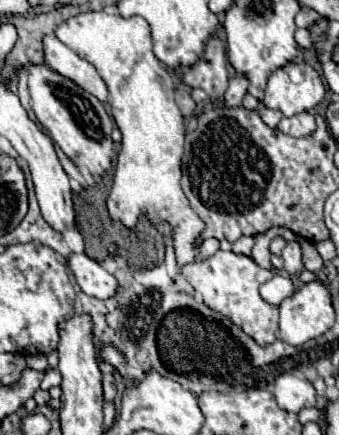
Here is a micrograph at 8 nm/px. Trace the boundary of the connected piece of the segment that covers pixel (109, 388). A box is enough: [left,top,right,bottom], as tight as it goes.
[102,373,116,401]

